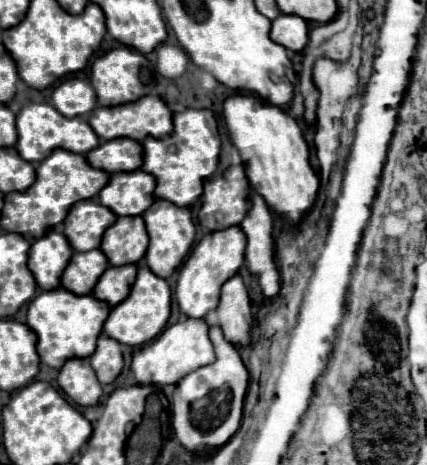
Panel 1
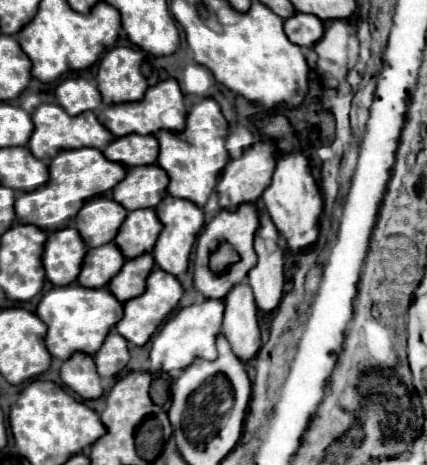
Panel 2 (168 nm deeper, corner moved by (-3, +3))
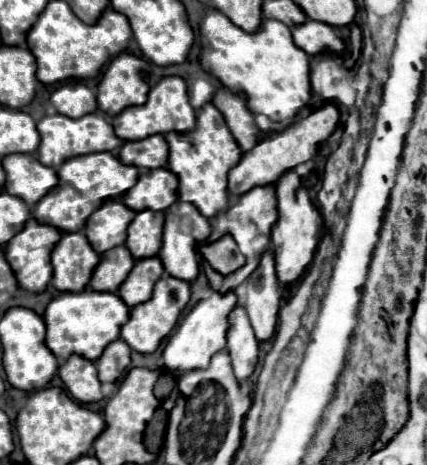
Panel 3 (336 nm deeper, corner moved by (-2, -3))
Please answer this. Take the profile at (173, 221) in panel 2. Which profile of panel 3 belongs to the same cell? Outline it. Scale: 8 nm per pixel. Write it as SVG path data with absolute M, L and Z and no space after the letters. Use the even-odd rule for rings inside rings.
M176 201L164 213L166 213L166 223L164 223L162 249L160 249L158 257L162 259L164 269L172 277L184 279L184 281L194 281L198 277L198 267L200 267L198 253L196 253L196 243L198 243L198 237L208 237L210 235L210 223L204 215L200 215L200 211L196 213L196 207L192 203Z

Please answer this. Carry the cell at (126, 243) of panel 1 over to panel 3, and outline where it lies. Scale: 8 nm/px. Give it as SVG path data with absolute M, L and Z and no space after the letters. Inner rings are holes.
M140 211L136 213L134 221L128 227L126 247L130 249L134 259L154 257L160 251L164 227L164 213L162 211Z

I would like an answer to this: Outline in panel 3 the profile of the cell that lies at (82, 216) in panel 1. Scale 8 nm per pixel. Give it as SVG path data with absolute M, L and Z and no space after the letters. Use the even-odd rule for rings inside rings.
M118 199L106 201L98 211L94 211L84 227L84 233L96 253L104 253L112 247L124 245L128 223L134 219L134 211L120 203Z

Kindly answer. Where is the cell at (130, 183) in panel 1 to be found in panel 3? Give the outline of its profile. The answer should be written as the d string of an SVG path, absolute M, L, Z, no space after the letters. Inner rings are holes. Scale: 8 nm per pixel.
M164 167L154 171L144 171L138 183L124 195L124 203L134 211L142 209L164 211L178 201L176 187L178 179L176 175L172 175L172 171Z

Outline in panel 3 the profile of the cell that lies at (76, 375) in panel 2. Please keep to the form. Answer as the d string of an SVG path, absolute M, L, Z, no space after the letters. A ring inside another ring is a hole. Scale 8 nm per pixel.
M70 355L66 359L66 363L58 369L58 375L76 401L94 403L94 401L102 399L98 373L96 373L96 367L92 361L84 359L80 355Z

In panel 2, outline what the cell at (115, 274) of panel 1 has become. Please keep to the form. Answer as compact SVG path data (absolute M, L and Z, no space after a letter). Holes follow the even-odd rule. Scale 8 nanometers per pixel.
M149 253L137 259L129 259L121 267L121 271L109 281L107 289L117 297L117 301L125 303L145 291L145 279L153 271L153 267L155 267L155 261Z

